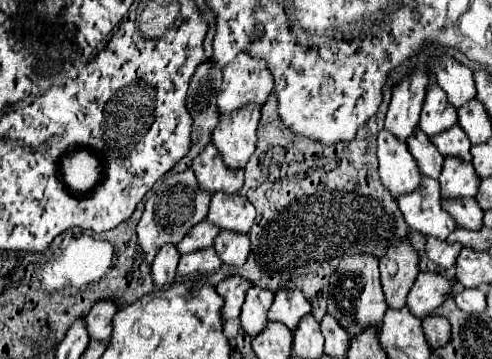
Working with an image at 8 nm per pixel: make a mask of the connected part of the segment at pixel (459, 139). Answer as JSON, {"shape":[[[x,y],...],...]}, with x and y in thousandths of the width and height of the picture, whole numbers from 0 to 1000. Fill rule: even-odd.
{"shape":[[[921,348],[917,359],[909,359],[892,376],[880,376],[876,393],[888,404],[896,432],[925,432],[941,448],[957,448],[957,426],[953,426],[957,398],[933,348]]]}

